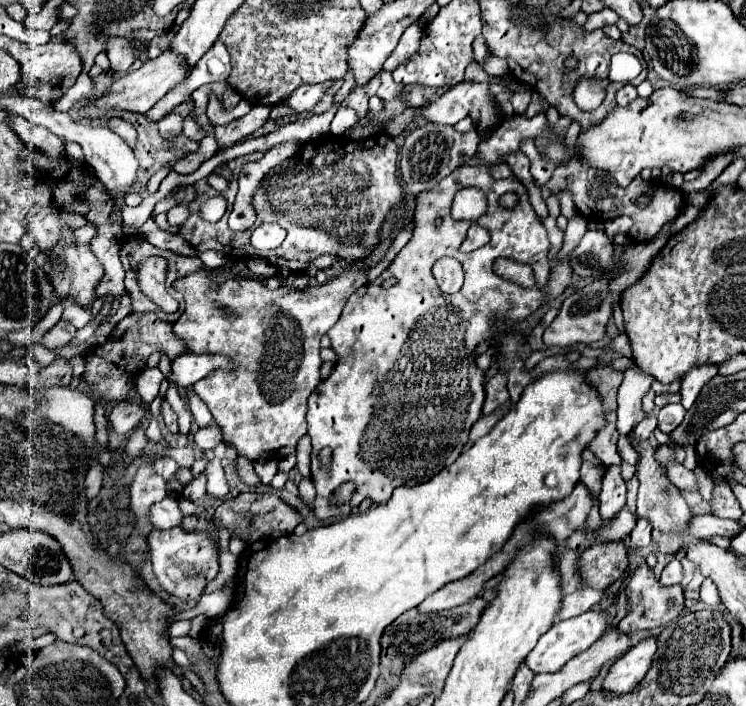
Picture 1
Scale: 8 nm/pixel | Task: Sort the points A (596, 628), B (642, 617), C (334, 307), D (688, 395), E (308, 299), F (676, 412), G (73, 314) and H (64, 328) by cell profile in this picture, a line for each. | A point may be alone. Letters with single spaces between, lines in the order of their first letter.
A
B
C E
D
F
G
H

